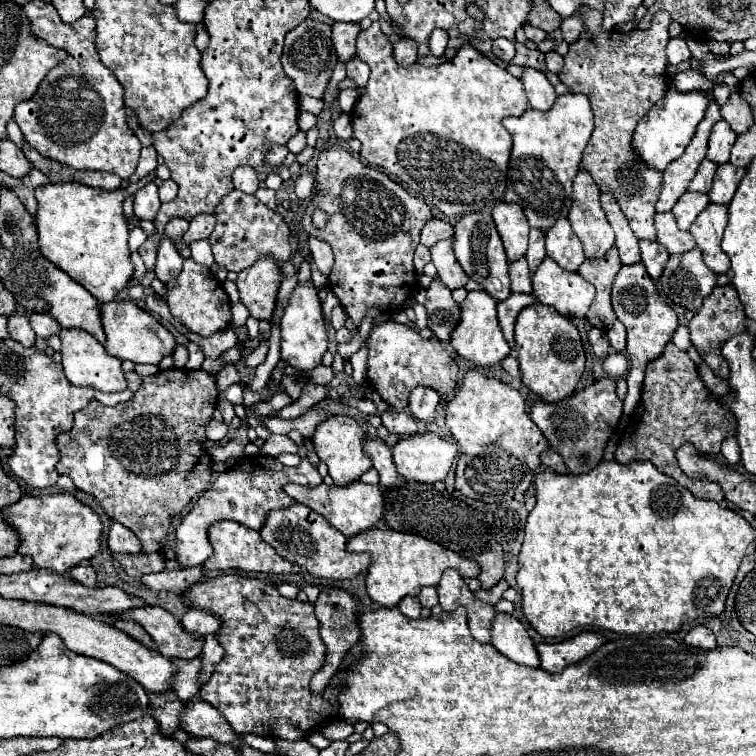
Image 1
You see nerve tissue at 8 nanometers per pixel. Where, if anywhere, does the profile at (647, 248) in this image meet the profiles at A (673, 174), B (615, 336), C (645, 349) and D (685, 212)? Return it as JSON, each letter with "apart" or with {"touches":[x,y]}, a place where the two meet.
{"A":"apart","B":"apart","C":{"touches":[646,270]},"D":"apart"}

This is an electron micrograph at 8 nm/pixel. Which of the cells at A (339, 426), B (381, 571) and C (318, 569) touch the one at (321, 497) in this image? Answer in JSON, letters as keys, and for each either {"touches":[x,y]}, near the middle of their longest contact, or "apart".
{"A":{"touches":[355,480]},"B":{"touches":[362,531]},"C":{"touches":[324,518]}}

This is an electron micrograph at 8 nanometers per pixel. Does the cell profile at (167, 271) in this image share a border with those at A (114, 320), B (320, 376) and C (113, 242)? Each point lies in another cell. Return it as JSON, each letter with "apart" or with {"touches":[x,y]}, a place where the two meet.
{"A":"apart","B":"apart","C":"apart"}

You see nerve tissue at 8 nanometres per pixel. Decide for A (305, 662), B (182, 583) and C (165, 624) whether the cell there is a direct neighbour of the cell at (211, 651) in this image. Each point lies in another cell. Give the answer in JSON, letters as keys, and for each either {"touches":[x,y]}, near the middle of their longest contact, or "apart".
{"A":{"touches":[220,659]},"B":"apart","C":{"touches":[203,646]}}

